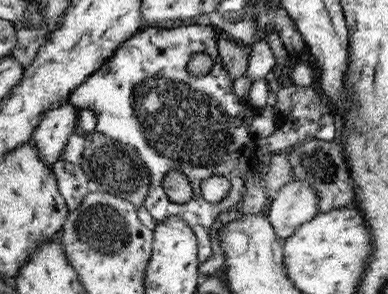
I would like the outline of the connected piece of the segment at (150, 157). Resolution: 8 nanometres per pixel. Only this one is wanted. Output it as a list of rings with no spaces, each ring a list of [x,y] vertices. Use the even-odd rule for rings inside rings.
[[[190,24],[174,28],[144,27],[138,30],[132,38],[128,38],[120,48],[116,50],[115,56],[92,76],[86,78],[80,86],[76,86],[70,92],[69,102],[78,110],[94,110],[97,114],[97,124],[95,132],[102,133],[107,137],[118,140],[118,142],[130,146],[134,151],[138,151],[138,157],[142,158],[149,172],[152,173],[152,182],[145,207],[158,223],[164,218],[178,216],[182,218],[188,226],[192,226],[194,234],[198,238],[198,258],[201,262],[206,262],[212,255],[210,242],[210,229],[212,222],[222,213],[235,206],[241,199],[245,191],[246,172],[248,170],[258,170],[260,161],[256,162],[254,154],[254,140],[250,136],[250,121],[260,113],[260,108],[248,108],[246,102],[246,124],[244,124],[244,104],[238,102],[238,98],[232,98],[232,78],[225,70],[224,60],[218,52],[219,33],[212,25]],[[206,52],[208,56],[214,58],[212,72],[206,74],[204,78],[194,78],[188,74],[186,66],[192,60],[194,54]],[[176,170],[188,176],[194,194],[190,204],[180,205],[171,202],[162,188],[162,179],[166,173]],[[210,176],[224,176],[230,181],[230,191],[225,204],[213,205],[202,198],[200,185],[203,180]]]

